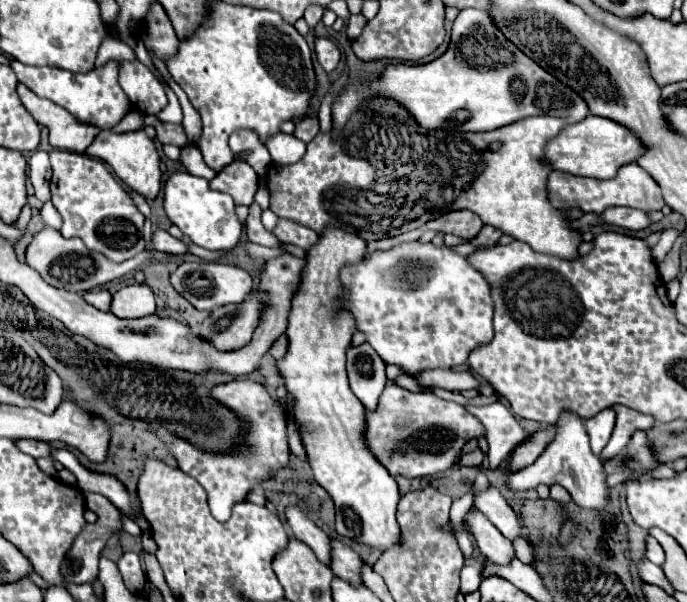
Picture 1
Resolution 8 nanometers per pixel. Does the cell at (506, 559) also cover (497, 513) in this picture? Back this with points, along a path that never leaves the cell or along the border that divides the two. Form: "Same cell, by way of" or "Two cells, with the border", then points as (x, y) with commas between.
Two cells, with the border (473, 509), (481, 511), (504, 537), (512, 541)

